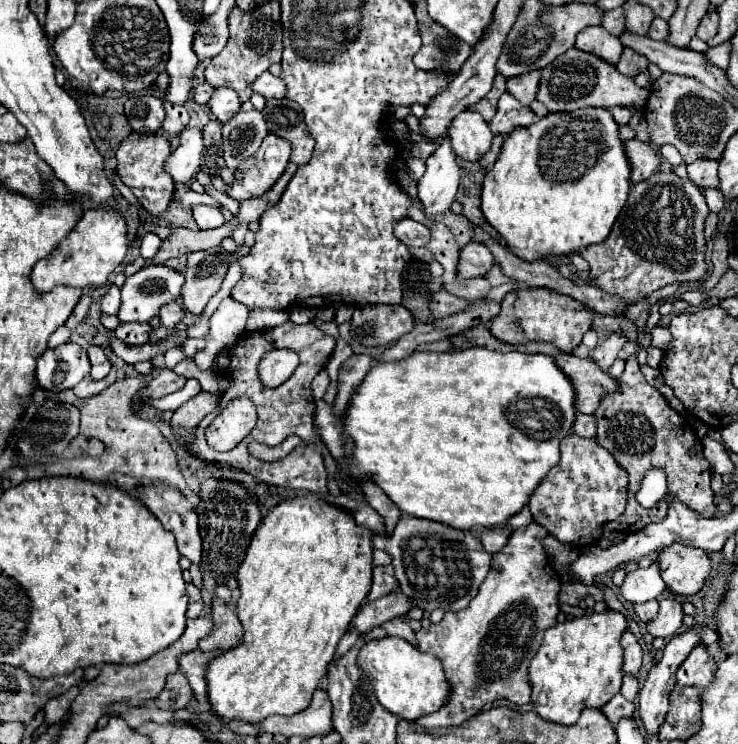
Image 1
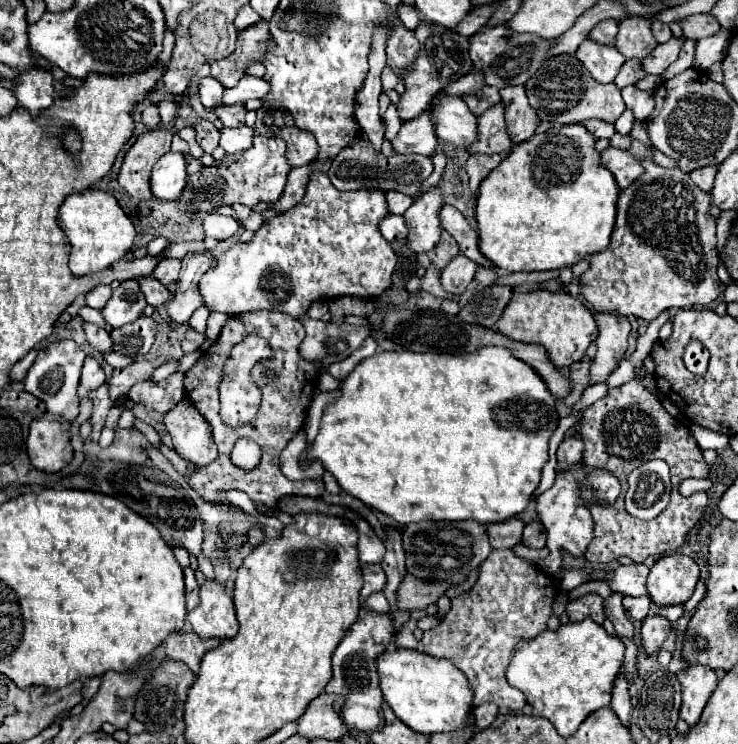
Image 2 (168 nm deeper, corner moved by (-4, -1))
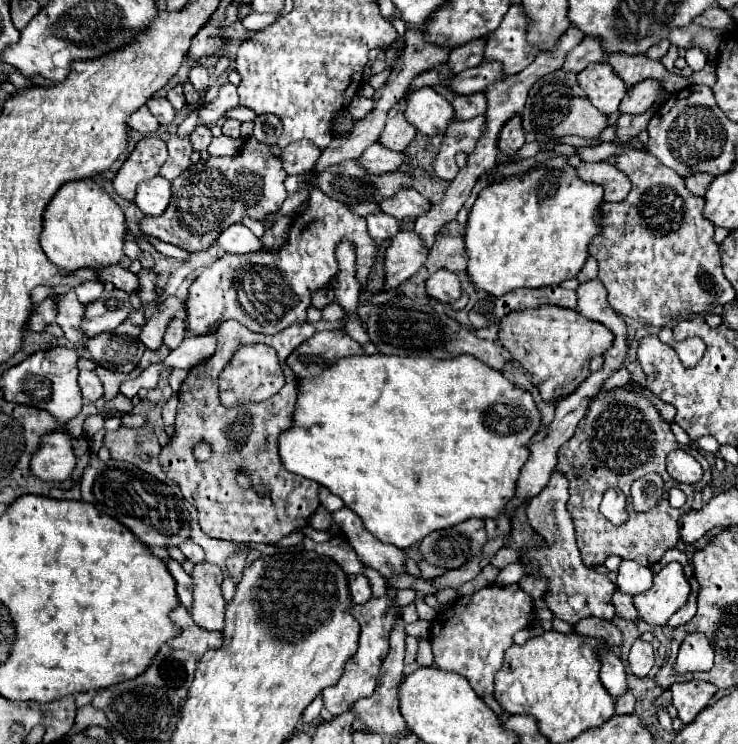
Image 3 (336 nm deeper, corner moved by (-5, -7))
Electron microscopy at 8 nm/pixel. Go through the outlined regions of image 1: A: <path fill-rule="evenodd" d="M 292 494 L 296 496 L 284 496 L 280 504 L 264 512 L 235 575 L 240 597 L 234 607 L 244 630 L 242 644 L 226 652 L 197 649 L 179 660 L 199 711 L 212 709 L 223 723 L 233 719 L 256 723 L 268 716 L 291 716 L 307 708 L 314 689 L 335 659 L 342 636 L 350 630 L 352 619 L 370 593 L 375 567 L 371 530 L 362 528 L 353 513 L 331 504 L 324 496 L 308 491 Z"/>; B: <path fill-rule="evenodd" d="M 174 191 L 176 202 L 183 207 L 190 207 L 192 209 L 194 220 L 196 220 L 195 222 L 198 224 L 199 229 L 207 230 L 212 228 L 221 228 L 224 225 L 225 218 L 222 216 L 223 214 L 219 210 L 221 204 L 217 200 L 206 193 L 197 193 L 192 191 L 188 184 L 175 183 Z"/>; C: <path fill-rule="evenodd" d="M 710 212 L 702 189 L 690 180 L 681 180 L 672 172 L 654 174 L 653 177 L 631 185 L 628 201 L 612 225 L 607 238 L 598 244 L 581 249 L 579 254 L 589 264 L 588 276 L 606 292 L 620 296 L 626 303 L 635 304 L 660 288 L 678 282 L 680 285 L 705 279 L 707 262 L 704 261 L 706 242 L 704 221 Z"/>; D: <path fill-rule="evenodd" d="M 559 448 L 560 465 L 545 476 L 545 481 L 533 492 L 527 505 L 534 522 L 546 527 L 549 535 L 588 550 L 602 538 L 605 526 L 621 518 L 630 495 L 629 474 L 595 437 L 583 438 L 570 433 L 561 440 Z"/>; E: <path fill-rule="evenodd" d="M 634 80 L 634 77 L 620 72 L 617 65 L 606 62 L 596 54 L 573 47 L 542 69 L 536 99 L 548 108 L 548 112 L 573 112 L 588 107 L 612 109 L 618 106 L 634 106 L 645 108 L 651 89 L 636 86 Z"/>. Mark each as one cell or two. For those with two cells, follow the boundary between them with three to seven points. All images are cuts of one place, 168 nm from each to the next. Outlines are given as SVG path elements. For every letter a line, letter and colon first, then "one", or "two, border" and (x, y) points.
A: two, border (223, 653), (218, 655), (206, 668), (205, 680), (207, 682), (207, 693), (211, 708)
B: two, border (190, 207), (194, 204), (202, 203), (215, 205), (218, 208)
C: one
D: one
E: one

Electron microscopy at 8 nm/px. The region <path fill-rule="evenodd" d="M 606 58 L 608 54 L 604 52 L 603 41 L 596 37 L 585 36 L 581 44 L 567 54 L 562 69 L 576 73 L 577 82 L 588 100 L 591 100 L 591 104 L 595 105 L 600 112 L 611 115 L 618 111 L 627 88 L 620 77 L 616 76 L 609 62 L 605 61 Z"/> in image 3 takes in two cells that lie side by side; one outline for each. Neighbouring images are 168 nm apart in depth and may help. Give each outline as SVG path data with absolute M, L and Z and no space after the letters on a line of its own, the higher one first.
M585 36L579 46L567 54L563 68L568 72L580 73L587 65L596 62L604 62L608 54L604 52L603 41L596 37Z
M609 62L591 63L576 77L583 93L595 108L607 115L618 111L627 88Z

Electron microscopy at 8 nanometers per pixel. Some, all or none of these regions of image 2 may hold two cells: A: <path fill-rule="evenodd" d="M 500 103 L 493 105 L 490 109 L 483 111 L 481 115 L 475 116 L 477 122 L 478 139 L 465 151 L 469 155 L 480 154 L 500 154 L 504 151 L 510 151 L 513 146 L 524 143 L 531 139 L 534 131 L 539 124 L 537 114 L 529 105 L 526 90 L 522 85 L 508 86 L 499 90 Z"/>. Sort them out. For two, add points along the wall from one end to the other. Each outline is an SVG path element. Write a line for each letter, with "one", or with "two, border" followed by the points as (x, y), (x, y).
A: two, border (501, 103), (502, 115), (505, 120), (505, 133), (514, 145)

